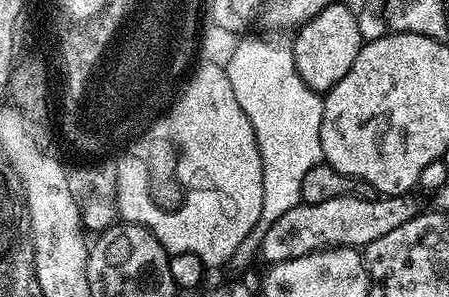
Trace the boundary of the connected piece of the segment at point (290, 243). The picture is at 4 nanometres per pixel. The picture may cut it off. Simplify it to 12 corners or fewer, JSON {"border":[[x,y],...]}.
{"border":[[412,195],[295,205],[263,234],[272,266],[364,249],[414,214]]}

